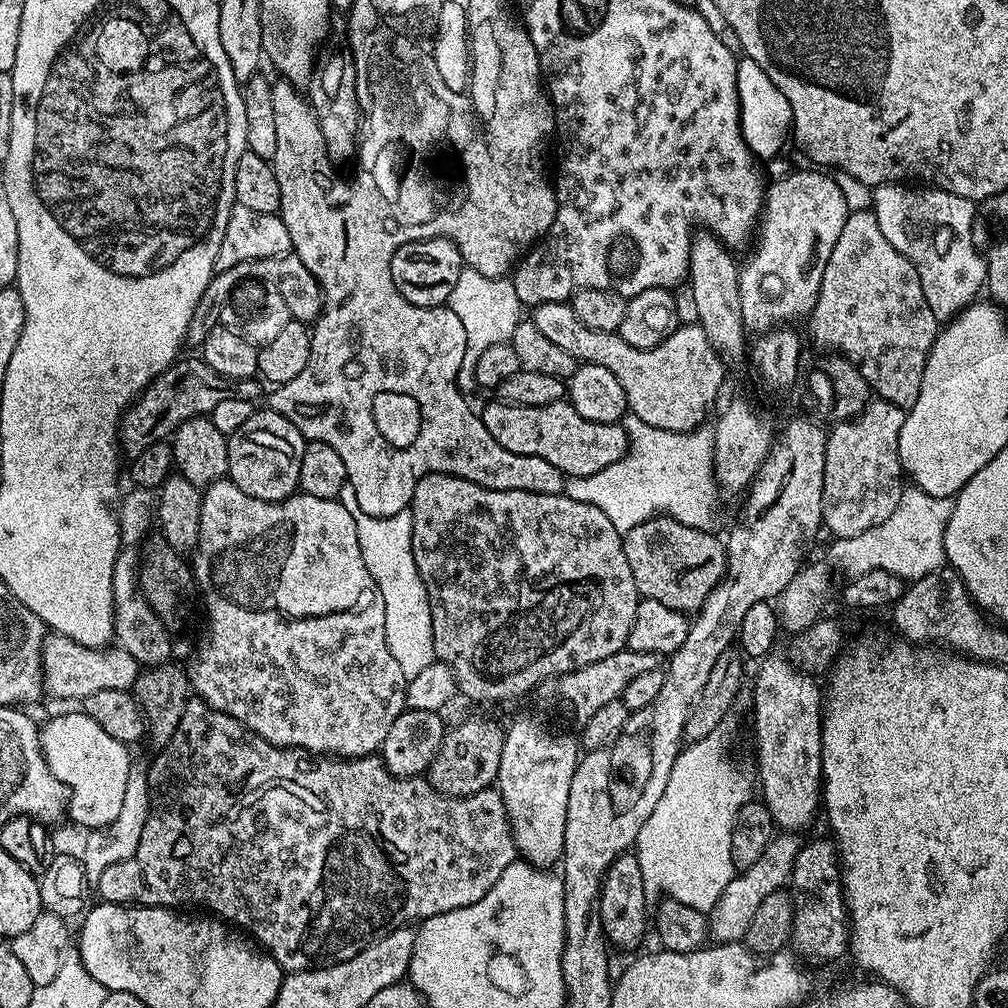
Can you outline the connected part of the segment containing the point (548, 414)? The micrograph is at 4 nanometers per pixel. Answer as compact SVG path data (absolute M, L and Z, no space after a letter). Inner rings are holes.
M495 398L479 409L480 420L490 430L490 438L514 454L530 454L546 458L550 466L558 466L565 477L589 476L606 466L618 462L628 451L628 433L619 423L599 424L590 422L567 402L550 406L522 406L505 404Z

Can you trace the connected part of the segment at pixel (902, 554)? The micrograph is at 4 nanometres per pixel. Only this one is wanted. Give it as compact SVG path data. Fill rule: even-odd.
M915 486L905 487L902 498L898 498L898 506L894 506L894 514L890 514L886 522L878 522L878 526L870 526L870 530L865 530L862 534L854 534L854 538L836 540L833 543L832 556L848 578L858 577L870 570L886 570L890 574L900 576L905 582L921 580L926 574L945 567L944 535L946 526L950 522L953 503L953 497L926 494Z

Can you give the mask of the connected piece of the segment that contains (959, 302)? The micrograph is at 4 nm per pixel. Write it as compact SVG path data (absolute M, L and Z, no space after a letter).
M904 182L881 184L875 189L871 207L878 218L878 226L882 226L882 234L904 255L918 270L922 282L922 294L926 294L926 306L934 313L937 322L948 322L960 315L985 287L988 279L987 259L976 249L972 241L972 227L976 224L977 205L958 194L950 194L935 186L916 186L907 188Z

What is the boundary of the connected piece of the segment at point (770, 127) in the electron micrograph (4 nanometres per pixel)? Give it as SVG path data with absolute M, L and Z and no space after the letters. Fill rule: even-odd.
M741 55L736 62L736 81L738 82L738 102L740 103L740 133L748 145L753 157L768 162L779 157L784 143L790 140L794 129L792 126L792 111L790 102L786 102L786 94L770 82L770 74L758 66L749 56Z

